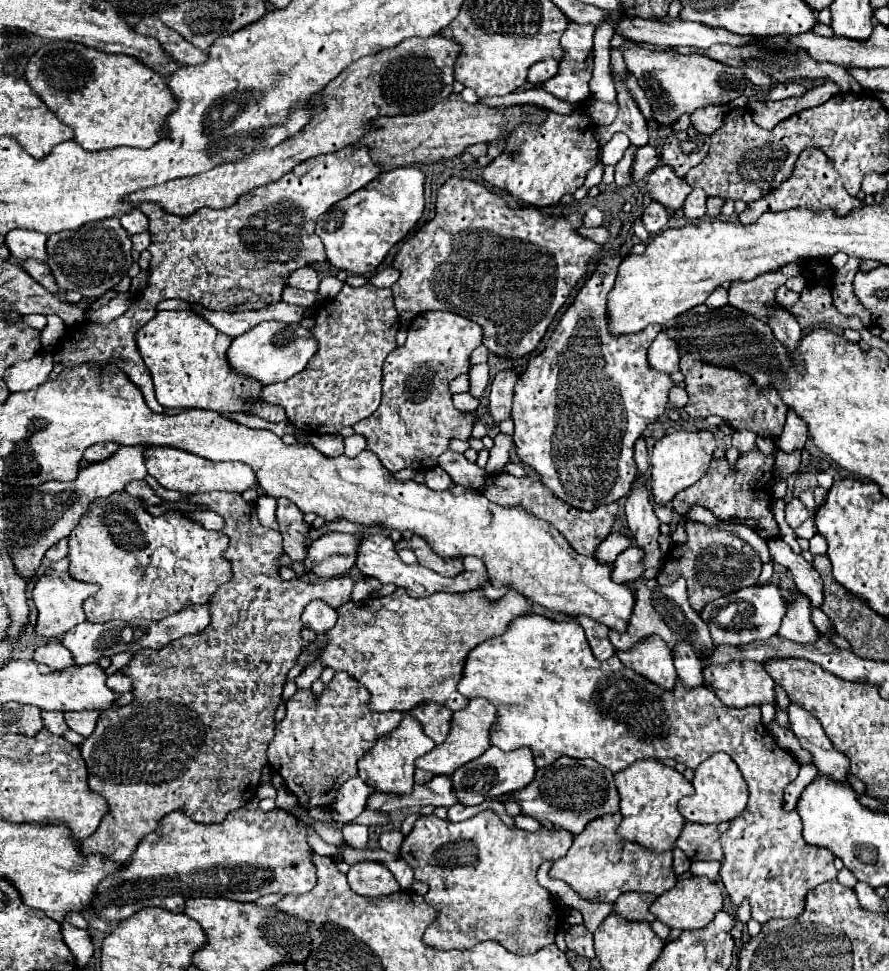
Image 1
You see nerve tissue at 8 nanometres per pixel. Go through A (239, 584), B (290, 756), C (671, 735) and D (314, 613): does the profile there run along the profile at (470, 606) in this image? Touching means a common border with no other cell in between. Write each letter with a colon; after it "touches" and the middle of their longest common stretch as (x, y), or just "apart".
A: touches (299, 653)
B: touches (368, 692)
C: touches (477, 645)
D: touches (333, 626)

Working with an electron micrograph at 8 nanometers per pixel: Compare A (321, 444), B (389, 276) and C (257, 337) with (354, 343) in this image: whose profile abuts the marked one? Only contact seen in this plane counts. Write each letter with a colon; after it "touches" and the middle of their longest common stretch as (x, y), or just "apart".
A: touches (327, 433)
B: touches (378, 287)
C: touches (305, 364)

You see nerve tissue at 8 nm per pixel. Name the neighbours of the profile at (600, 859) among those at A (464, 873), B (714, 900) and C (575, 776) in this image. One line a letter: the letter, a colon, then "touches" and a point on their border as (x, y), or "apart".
A: touches (567, 850)
B: touches (669, 889)
C: touches (593, 819)

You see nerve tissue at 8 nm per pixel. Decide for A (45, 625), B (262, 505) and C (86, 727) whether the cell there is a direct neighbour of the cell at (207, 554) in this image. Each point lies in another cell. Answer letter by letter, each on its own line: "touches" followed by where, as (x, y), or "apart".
A: touches (82, 581)
B: apart
C: apart

